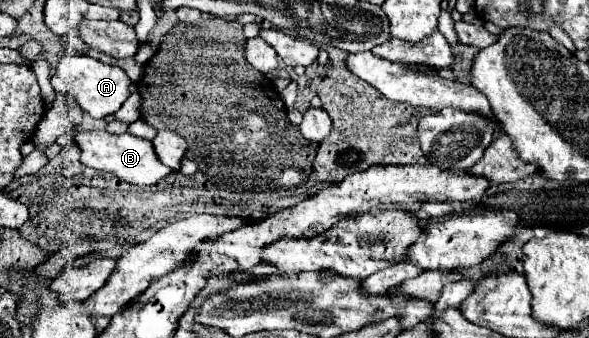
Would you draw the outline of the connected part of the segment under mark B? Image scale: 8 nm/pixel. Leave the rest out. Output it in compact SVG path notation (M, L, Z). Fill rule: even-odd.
M81 131L77 133L77 143L81 147L81 163L99 171L109 171L117 175L119 179L133 183L133 185L153 185L165 179L169 173L173 173L171 167L163 165L153 149L153 143L149 139L135 137L131 133L113 135L103 131Z

